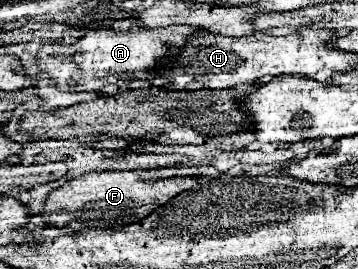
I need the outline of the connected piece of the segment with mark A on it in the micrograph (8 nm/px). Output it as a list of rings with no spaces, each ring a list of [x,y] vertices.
[[[166,26],[150,30],[90,30],[86,36],[78,38],[76,44],[42,44],[36,56],[36,66],[42,74],[48,74],[58,90],[64,92],[90,92],[100,90],[106,84],[116,84],[120,88],[128,86],[132,80],[152,78],[154,66],[160,58],[178,52],[184,40],[198,28],[192,26]]]

